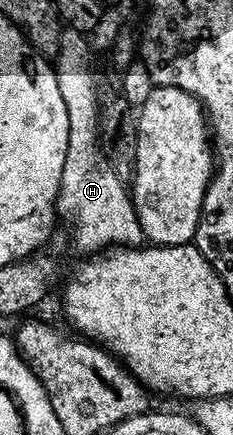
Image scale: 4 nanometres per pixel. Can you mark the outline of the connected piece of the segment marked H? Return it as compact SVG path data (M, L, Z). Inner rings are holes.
M64 28L54 64L59 93L67 108L69 129L57 212L73 215L75 245L79 252L85 253L81 255L92 255L104 248L137 247L144 242L144 233L128 186L107 163L103 163L97 128L99 97L93 83L87 41L88 38L77 29Z

